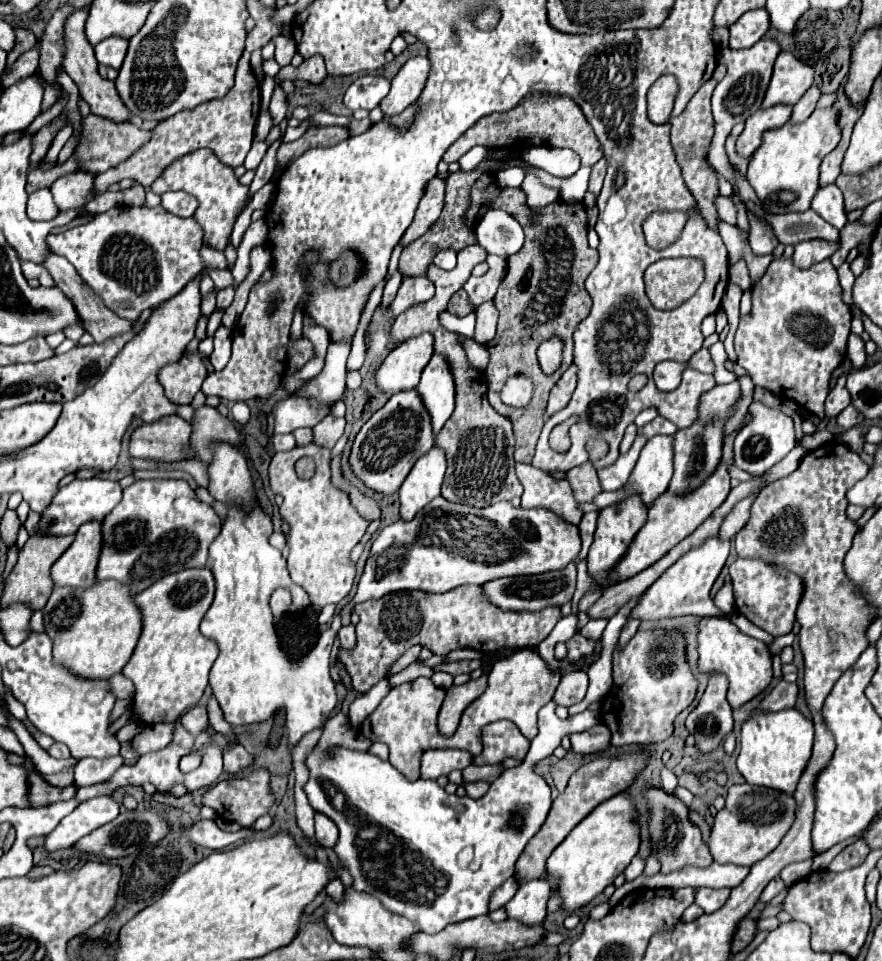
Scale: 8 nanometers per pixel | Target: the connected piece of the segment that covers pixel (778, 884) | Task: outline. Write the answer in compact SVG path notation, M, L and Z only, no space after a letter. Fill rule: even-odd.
M774 878L766 888L764 888L764 892L762 892L762 896L760 896L760 900L764 902L764 904L768 904L780 890L784 888L784 882L780 880L780 878Z

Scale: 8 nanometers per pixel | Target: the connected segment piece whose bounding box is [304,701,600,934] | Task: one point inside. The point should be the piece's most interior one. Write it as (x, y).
(397, 840)

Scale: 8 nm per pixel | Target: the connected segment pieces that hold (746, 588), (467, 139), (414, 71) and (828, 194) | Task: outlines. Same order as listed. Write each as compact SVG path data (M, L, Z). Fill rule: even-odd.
M738 558L730 566L730 578L734 588L736 612L746 616L752 624L756 624L772 636L782 636L792 630L796 622L798 604L804 594L800 577L784 568L772 568L762 558Z
M536 92L526 96L516 108L508 110L508 112L494 112L490 116L484 116L482 120L478 120L472 128L468 128L444 154L444 162L456 162L460 156L464 156L470 148L474 146L486 146L486 148L510 148L514 150L514 142L516 142L516 150L524 152L532 146L552 146L552 148L570 148L574 150L580 160L582 166L594 166L600 158L602 158L602 146L592 130L592 126L588 124L586 116L582 114L580 106L564 94L544 94L544 92Z
M422 56L410 58L392 80L390 94L380 102L384 116L396 116L404 112L410 104L414 104L414 100L418 100L418 96L422 94L428 76L430 60Z
M830 184L828 188L820 188L812 200L812 210L818 212L826 222L830 222L834 228L842 230L846 220L844 210L844 198L836 184Z

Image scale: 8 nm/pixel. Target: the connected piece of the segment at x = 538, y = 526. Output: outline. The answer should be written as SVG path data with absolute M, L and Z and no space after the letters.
M434 498L422 508L412 522L398 520L386 526L372 544L370 558L358 584L354 602L376 600L396 590L422 590L422 592L448 592L462 584L486 584L504 576L532 576L550 570L560 570L568 562L576 560L580 552L578 528L566 524L560 516L546 508L514 508L510 502L498 502L486 508L472 508L464 504L452 504L448 500Z

